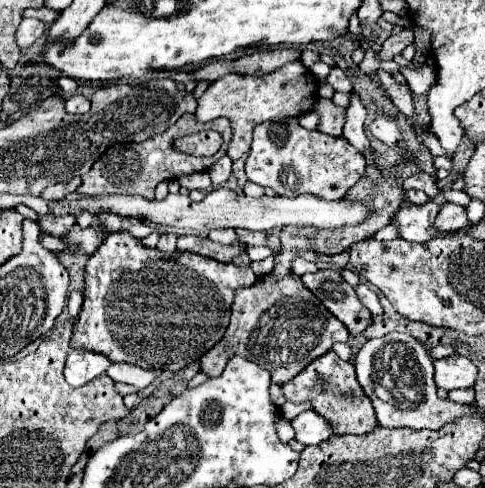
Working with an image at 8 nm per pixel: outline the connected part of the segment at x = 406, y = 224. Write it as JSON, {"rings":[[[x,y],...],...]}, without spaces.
{"rings":[[[433,200],[423,204],[423,206],[405,204],[395,214],[393,222],[399,224],[401,238],[405,238],[409,242],[425,242],[425,240],[431,240],[435,236],[445,236],[445,232],[435,232],[431,228],[431,224],[433,224],[439,210],[441,210],[441,206]]]}

